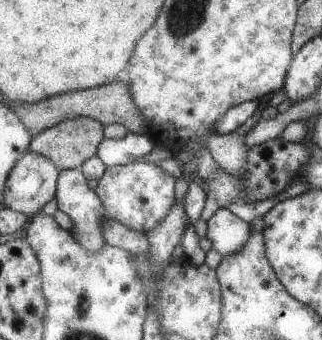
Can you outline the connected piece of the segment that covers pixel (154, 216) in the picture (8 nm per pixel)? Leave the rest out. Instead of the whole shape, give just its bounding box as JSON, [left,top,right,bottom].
[95,162,176,235]

